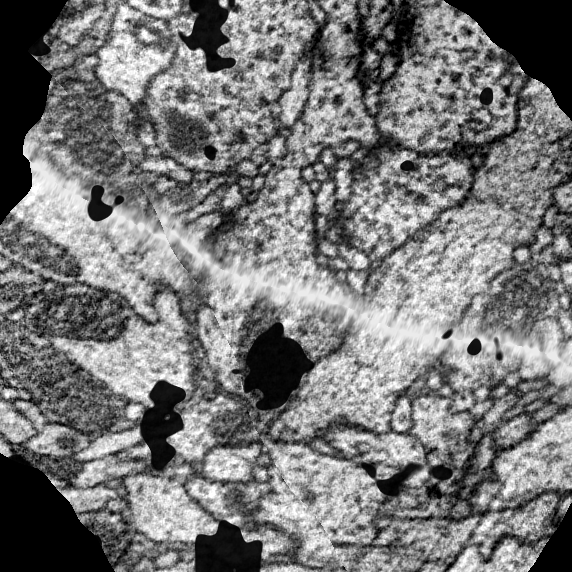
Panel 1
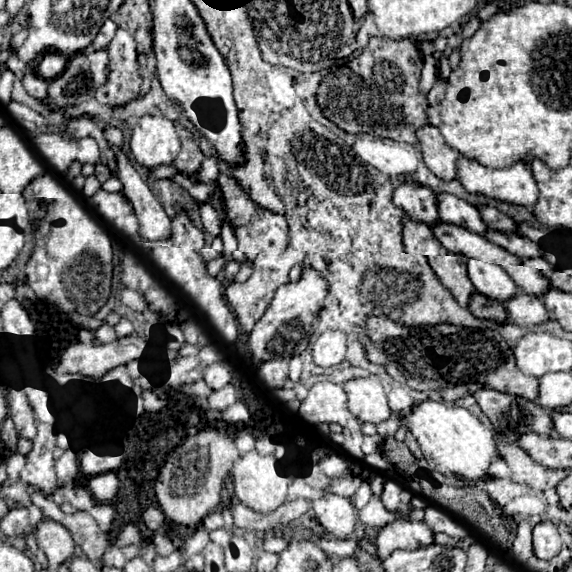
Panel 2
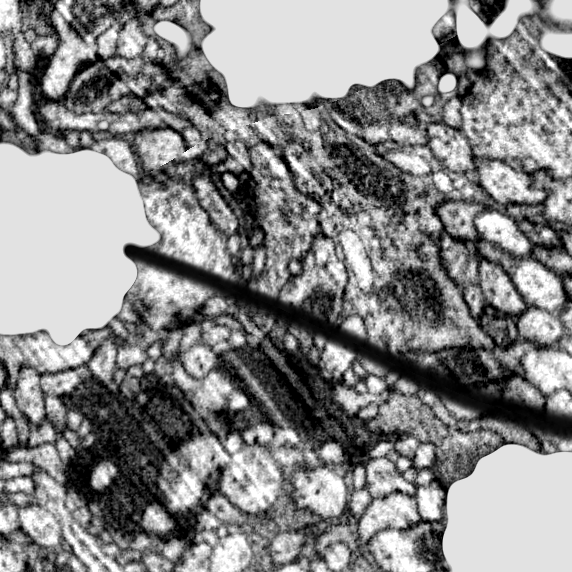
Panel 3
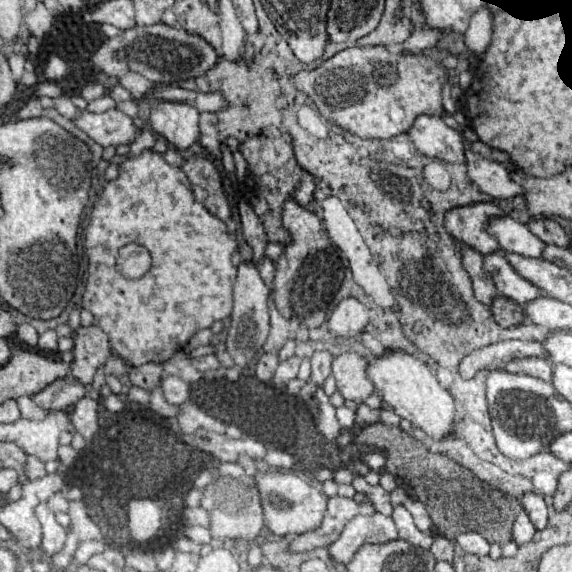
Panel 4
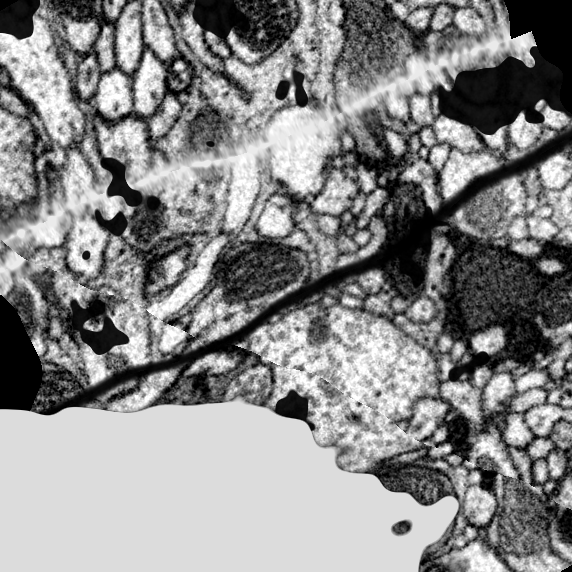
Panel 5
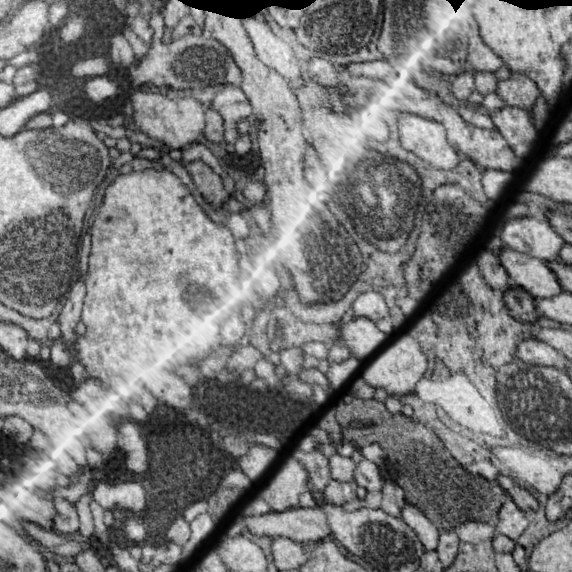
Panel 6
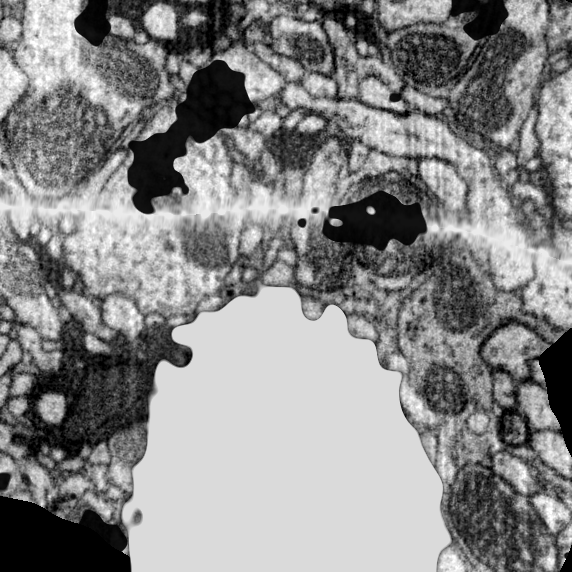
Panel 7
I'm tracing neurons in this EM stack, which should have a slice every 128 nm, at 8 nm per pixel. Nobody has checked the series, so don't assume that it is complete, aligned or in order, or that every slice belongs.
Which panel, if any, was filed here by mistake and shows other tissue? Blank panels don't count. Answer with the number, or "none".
1

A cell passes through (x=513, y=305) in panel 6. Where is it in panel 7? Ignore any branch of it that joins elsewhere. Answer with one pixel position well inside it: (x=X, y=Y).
(x=513, y=429)

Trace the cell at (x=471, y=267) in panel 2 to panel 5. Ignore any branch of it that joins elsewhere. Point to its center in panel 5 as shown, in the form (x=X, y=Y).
(x=150, y=86)

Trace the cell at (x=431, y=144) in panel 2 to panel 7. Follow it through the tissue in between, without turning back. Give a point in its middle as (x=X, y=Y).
(x=438, y=177)

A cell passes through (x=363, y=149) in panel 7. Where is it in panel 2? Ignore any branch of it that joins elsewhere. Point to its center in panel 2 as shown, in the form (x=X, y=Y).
(x=263, y=238)

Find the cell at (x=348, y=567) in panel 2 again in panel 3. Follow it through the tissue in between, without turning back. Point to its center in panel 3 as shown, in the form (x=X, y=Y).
(x=339, y=558)

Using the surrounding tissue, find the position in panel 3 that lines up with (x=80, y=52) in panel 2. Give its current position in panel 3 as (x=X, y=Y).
(x=84, y=70)

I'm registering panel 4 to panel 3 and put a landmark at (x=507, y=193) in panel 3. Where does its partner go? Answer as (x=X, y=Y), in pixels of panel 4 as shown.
(x=500, y=187)

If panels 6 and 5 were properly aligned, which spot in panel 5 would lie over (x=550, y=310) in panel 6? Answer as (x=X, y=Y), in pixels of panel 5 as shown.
(x=167, y=34)

